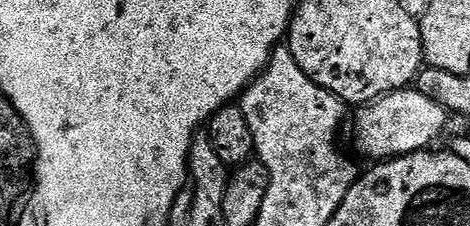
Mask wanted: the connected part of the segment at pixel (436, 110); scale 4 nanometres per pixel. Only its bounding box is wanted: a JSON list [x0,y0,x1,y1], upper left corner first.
[354,87,448,162]

